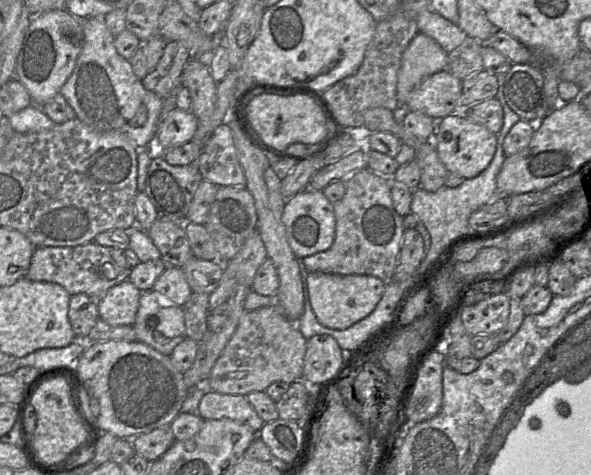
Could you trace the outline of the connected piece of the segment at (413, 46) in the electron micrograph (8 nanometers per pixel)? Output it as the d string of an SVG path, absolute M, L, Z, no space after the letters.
M418 32L403 53L398 72L397 97L400 104L406 104L410 94L423 80L448 66L448 53L432 38Z

